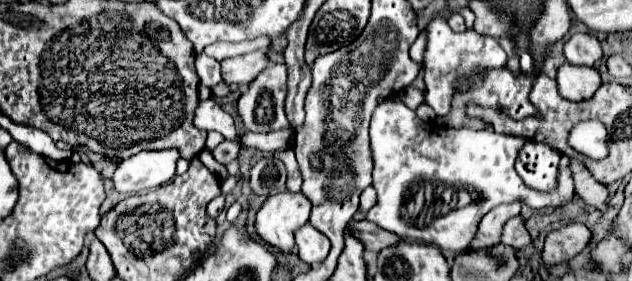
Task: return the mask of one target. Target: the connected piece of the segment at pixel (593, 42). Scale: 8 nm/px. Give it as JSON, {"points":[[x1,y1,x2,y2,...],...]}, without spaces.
{"points":[[576,33,564,43,564,55,572,65,592,67,596,61,602,59,602,47,594,35]]}

